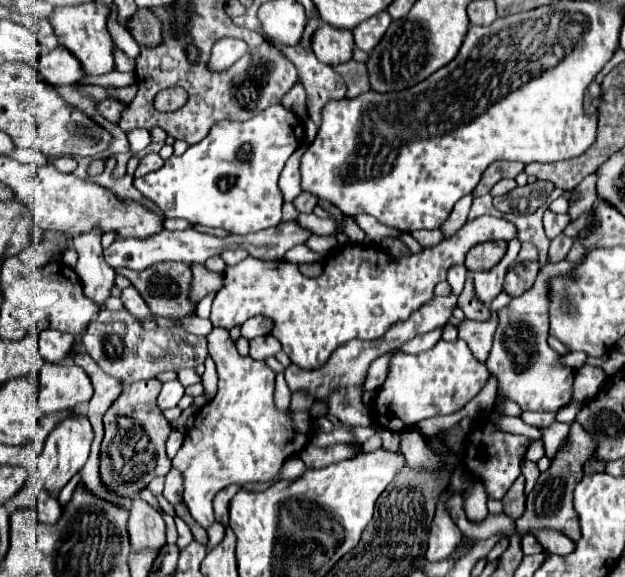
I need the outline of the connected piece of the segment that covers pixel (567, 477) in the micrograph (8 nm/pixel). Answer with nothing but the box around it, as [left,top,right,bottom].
[511,424,597,544]

